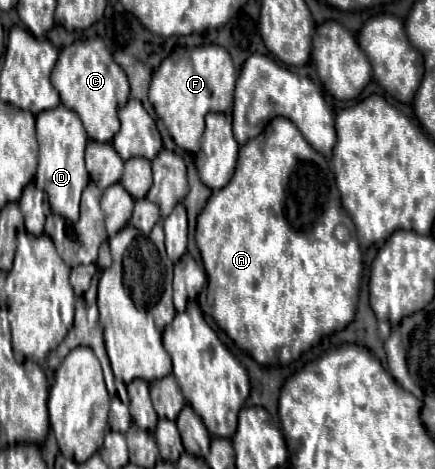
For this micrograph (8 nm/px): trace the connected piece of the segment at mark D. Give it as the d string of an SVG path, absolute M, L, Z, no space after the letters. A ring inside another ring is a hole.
M59 104L53 110L45 110L36 116L36 137L39 146L38 167L35 186L49 198L51 213L73 224L79 218L79 200L89 182L83 152L87 145L87 134L81 120L73 110Z

